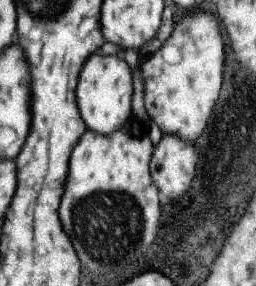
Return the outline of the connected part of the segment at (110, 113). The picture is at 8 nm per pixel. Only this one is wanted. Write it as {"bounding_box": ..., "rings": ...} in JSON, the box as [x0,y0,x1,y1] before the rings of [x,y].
{"bounding_box":[75,54,131,135],"rings":[[[91,54],[79,70],[75,88],[75,101],[79,115],[89,131],[103,135],[118,130],[131,120],[131,71],[119,55]]]}

